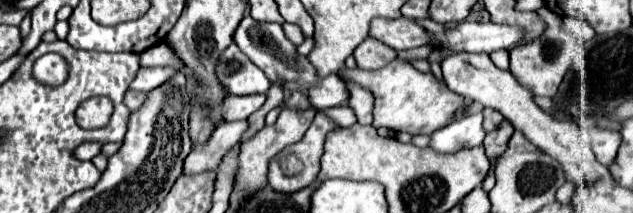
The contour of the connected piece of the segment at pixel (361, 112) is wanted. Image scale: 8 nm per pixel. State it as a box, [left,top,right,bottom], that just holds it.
[342,78,374,124]

